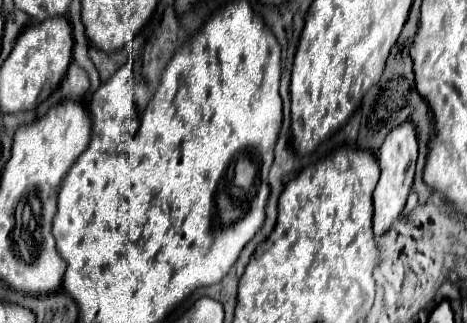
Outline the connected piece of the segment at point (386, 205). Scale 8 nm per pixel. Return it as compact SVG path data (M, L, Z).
M405 121L397 125L383 141L379 149L379 163L381 163L381 177L373 193L375 203L375 215L373 215L373 233L379 237L383 235L391 223L401 215L407 195L413 185L413 173L415 173L415 161L417 161L417 131L411 121Z

